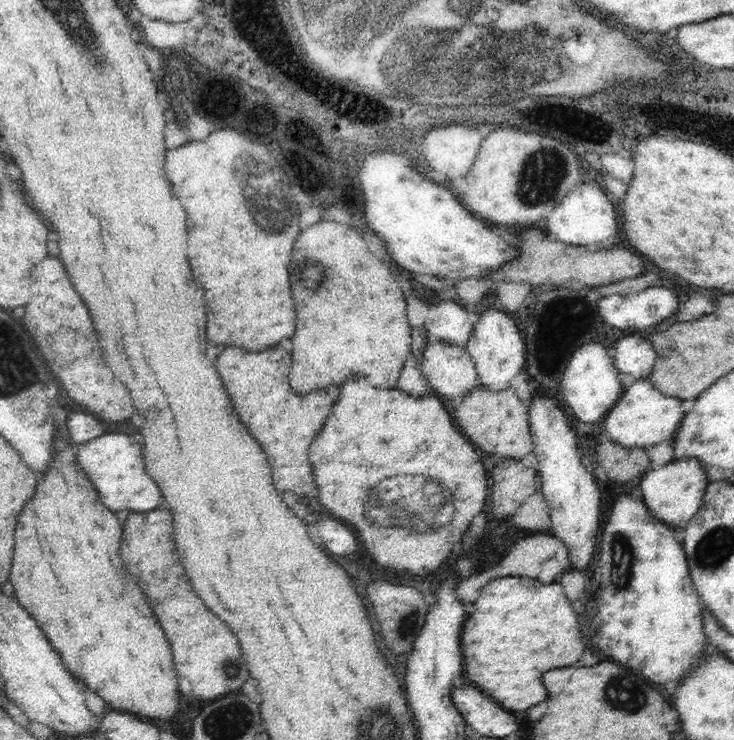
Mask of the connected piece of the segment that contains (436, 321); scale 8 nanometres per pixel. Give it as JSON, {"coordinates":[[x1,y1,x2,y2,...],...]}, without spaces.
{"coordinates":[[453,300,440,301,429,307,429,315,424,324,428,339,439,340,440,342,447,342,448,344,455,344,466,348,468,338,472,334,472,328,478,321,479,314,474,311,467,311,467,309,460,303]]}

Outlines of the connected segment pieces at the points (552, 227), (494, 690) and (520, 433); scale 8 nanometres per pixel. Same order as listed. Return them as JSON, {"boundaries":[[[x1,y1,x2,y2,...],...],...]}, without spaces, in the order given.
{"boundaries":[[[598,179,581,182,572,189,564,200,550,213,550,218,546,222,546,232,552,232,558,242,562,244,572,244,572,246,610,246,618,234,618,220,616,220,616,207,611,196,607,193]],[[496,578,486,584,480,592,480,598,474,602,474,612,464,622,460,636,462,654,464,654,464,674,474,686,486,690,486,694,508,711,522,712,530,706,546,700,544,684,540,682,542,674,552,668,572,666,584,654,584,638,580,632,580,620,570,606,566,592,560,584,540,584,531,578]],[[478,384,464,396,451,414,453,423,479,452,496,454,501,459,522,460,533,451,528,409,528,402,520,399,512,387,492,392]]]}

